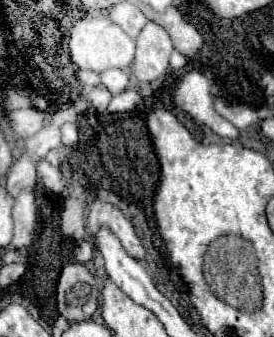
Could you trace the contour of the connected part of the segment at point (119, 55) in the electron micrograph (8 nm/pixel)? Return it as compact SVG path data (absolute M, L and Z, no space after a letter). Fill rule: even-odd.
M86 16L78 20L72 26L70 32L70 58L80 70L92 70L92 72L104 72L108 68L128 68L134 60L134 48L136 42L114 22L110 22L106 16Z

